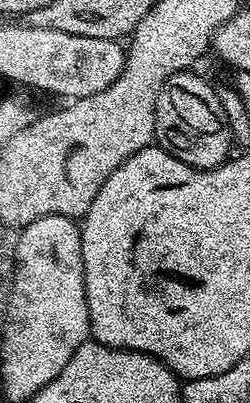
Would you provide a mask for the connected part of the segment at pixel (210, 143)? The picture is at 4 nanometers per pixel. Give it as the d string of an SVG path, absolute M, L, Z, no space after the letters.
M194 71L178 72L165 82L161 94L157 98L157 110L155 111L155 140L158 147L173 154L181 162L185 162L194 168L216 168L229 159L229 153L233 148L230 128L227 125L225 114L222 112L221 102L214 87L210 88L199 76L194 76Z

